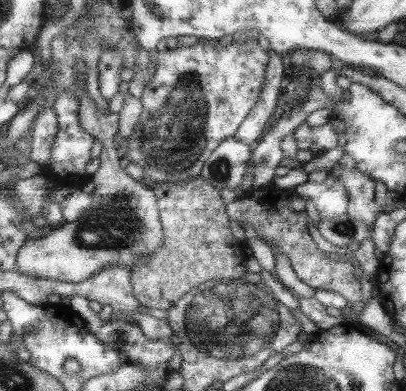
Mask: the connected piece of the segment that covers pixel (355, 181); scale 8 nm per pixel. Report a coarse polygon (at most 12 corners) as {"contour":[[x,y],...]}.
{"contour":[[332,168],[349,195],[347,216],[373,230],[382,213],[376,182],[356,169]]}

